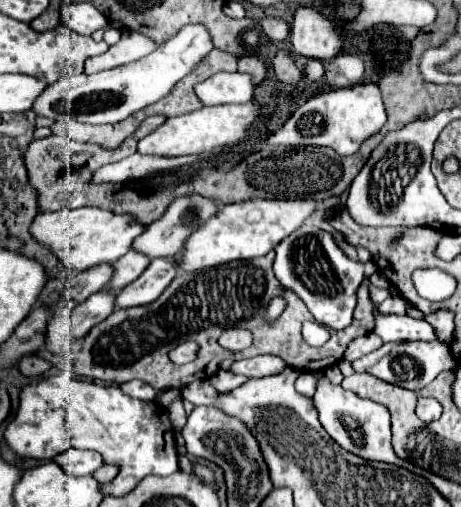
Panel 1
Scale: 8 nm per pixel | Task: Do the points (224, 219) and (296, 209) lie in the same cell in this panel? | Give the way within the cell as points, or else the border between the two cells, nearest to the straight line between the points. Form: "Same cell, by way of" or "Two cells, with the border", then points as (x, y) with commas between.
Same cell, by way of (266, 206)

